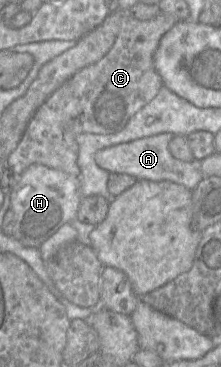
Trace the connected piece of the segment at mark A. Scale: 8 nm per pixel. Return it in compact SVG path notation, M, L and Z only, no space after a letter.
M167 132L117 144L97 151L94 159L100 168L110 173L128 174L138 180L168 180L193 191L204 178L201 171L201 161L185 162L176 159L169 151L169 143L175 136L174 133Z

